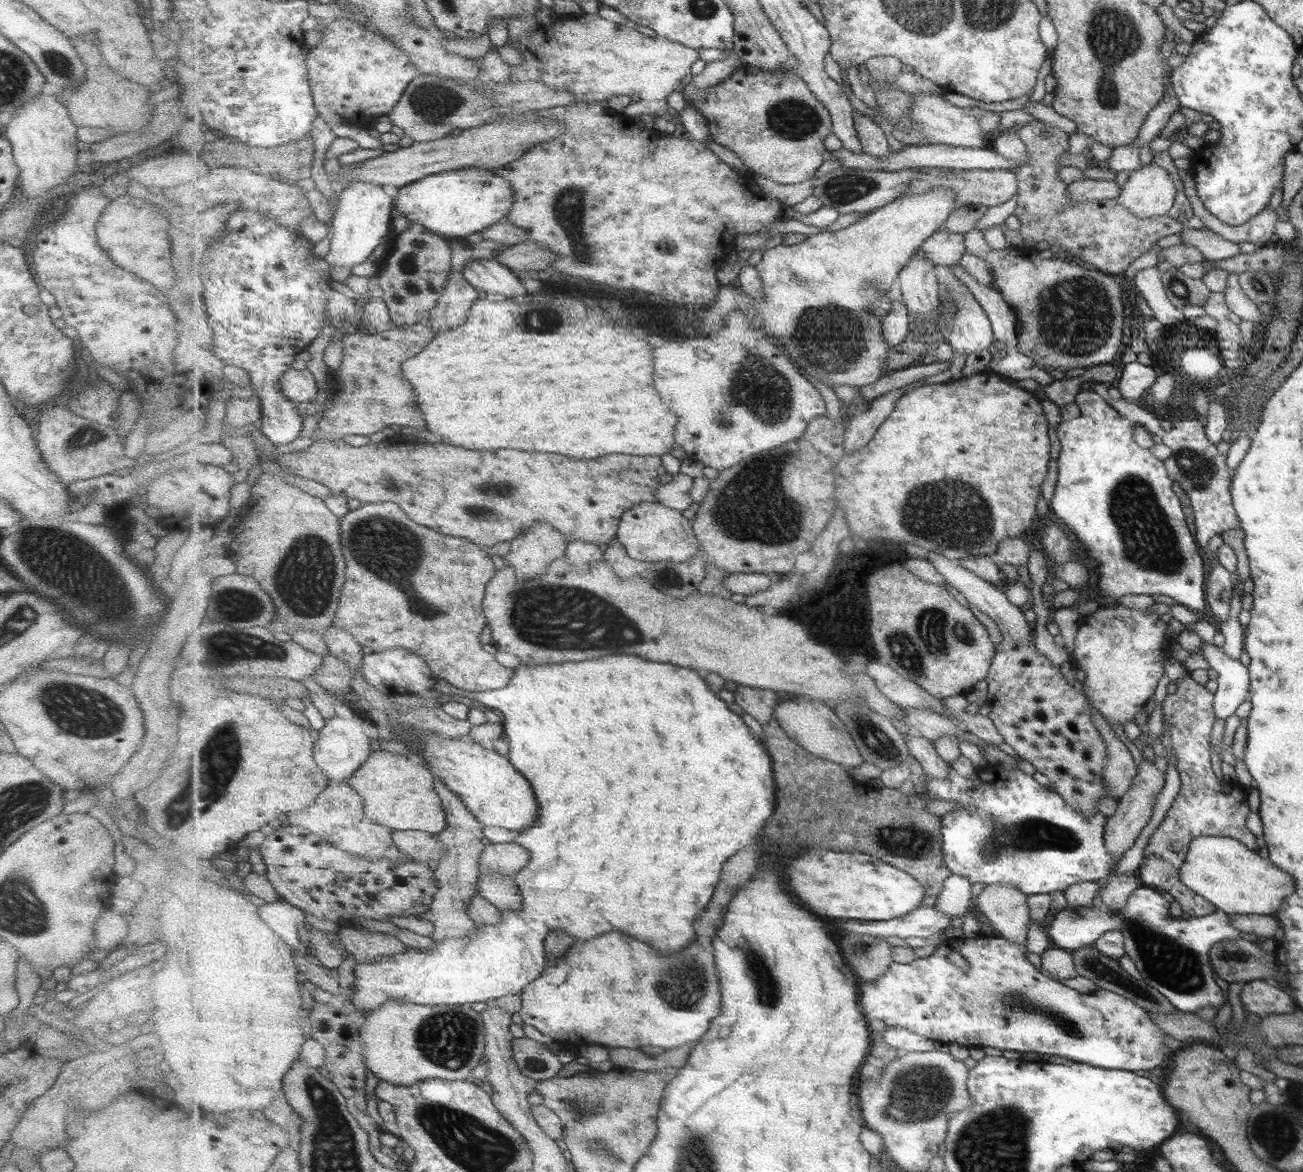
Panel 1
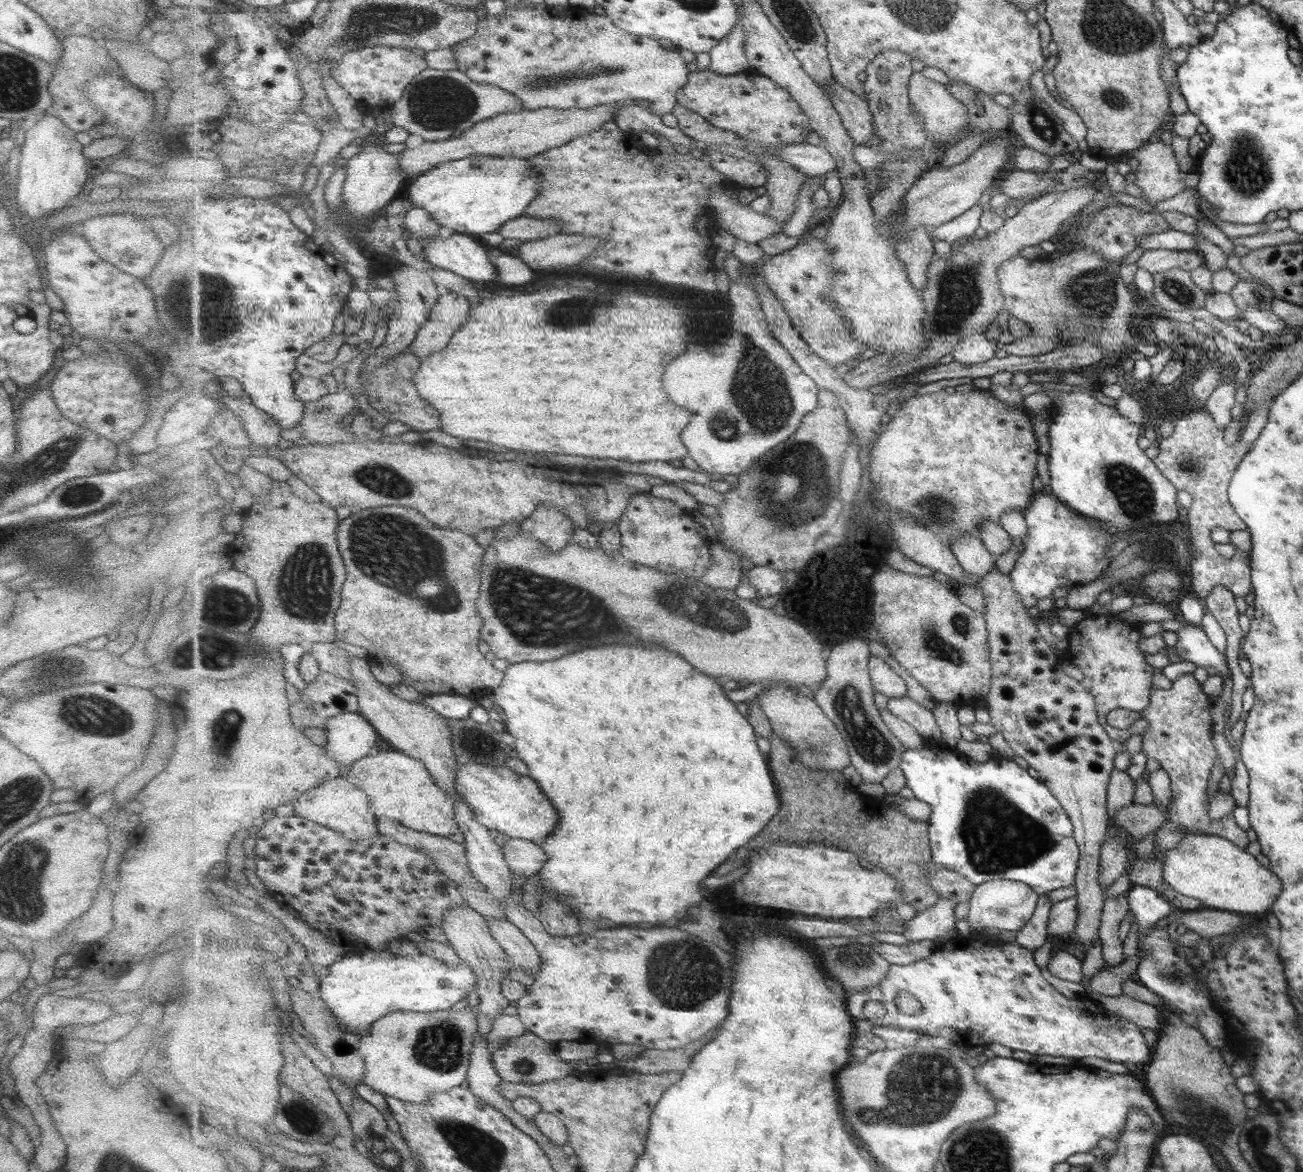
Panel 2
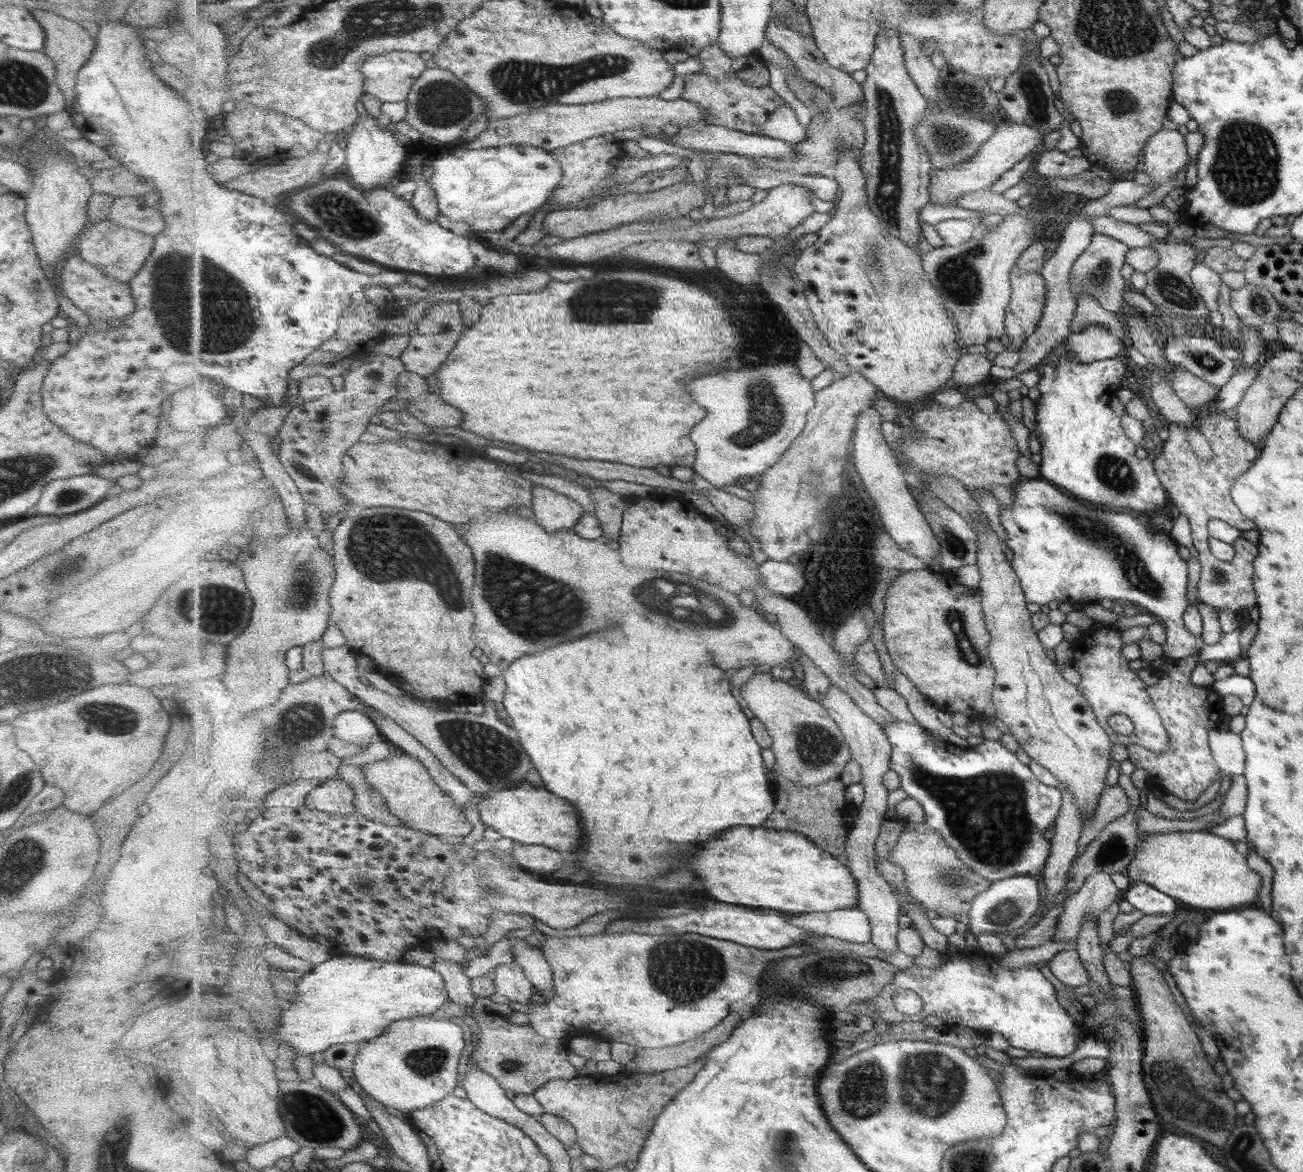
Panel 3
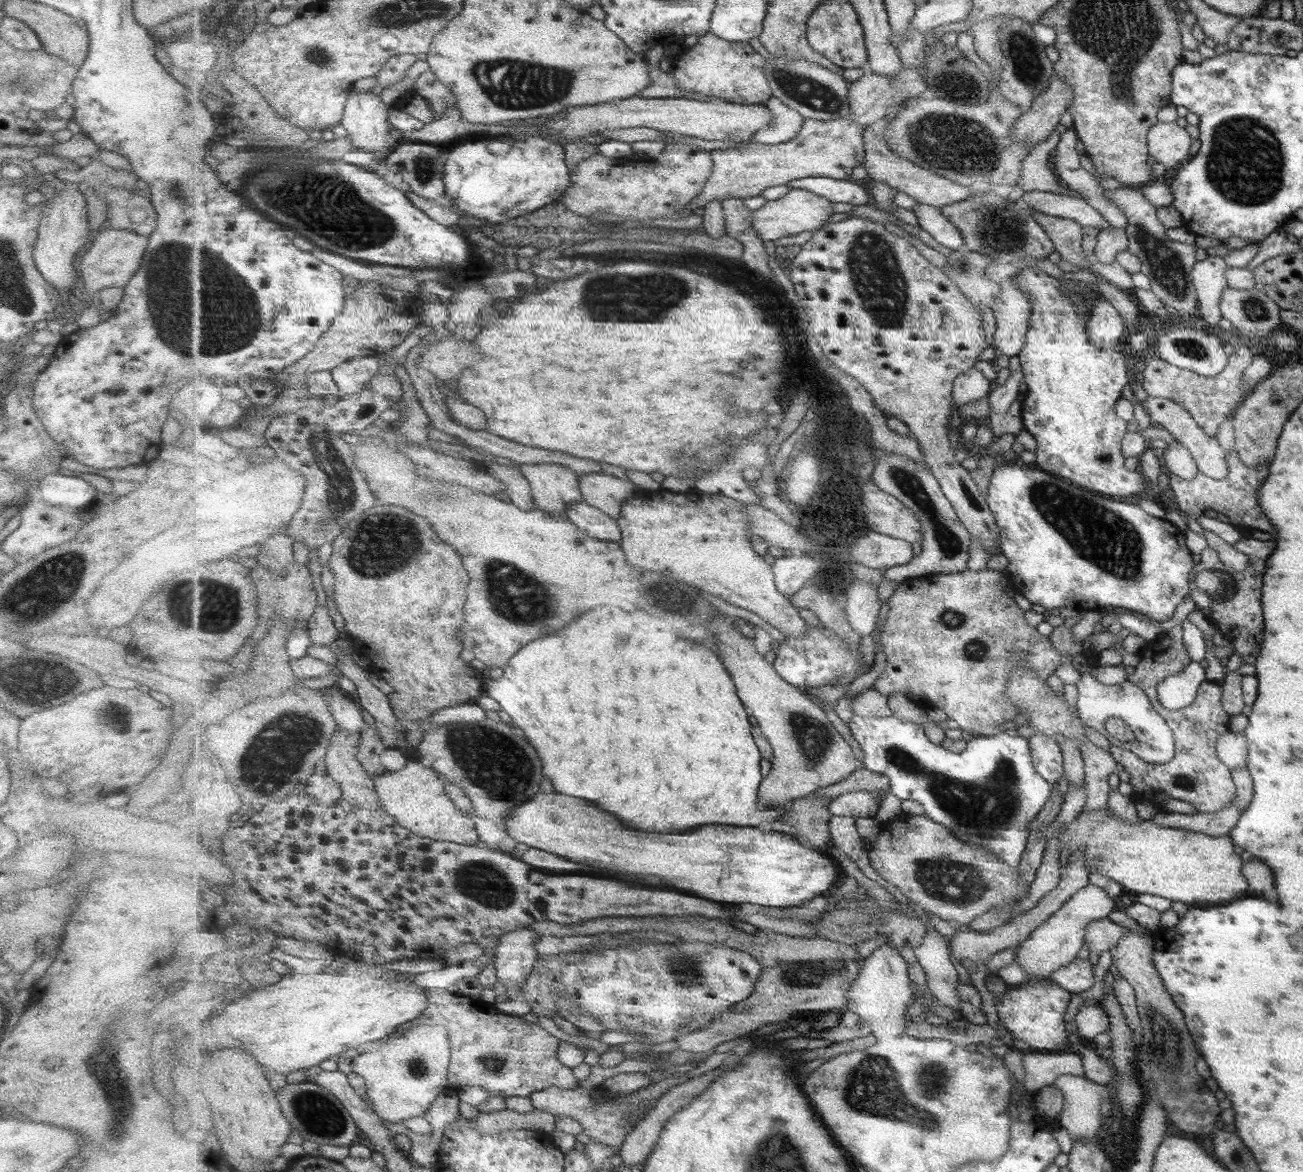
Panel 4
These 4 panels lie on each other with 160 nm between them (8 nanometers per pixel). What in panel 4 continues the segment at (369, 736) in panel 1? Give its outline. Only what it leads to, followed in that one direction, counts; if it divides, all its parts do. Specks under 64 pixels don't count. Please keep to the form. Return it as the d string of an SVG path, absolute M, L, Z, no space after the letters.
M338 686L326 687L322 694L326 695L331 714L341 729L361 733L367 728L359 703L353 696L347 695Z

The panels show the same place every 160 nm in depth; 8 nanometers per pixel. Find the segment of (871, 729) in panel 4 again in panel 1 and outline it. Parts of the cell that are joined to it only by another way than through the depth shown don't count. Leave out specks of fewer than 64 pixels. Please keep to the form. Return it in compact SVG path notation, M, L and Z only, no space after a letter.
M949 763L948 775L942 779L927 772L926 790L935 799L960 802L962 809L955 809L943 817L943 855L953 875L966 876L973 884L1007 884L1021 894L1048 894L1065 891L1079 882L1101 880L1110 873L1119 859L1111 859L1104 838L1106 818L1098 811L1087 819L1078 814L1061 795L1041 786L1031 775L1015 767L1005 769L995 765L975 769L969 776L962 776Z

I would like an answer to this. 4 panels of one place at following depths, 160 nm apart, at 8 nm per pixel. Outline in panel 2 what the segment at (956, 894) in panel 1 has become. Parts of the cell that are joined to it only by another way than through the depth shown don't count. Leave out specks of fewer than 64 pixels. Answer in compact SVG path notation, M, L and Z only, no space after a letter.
M954 900L940 901L925 912L919 912L912 919L904 924L903 935L907 940L921 942L923 940L937 940L941 936L947 936L951 930L955 929L957 919L955 919Z

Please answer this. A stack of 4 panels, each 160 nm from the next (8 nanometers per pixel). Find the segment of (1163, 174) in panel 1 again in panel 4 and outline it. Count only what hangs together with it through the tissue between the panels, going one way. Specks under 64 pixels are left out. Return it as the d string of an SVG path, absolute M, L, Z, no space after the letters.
M1156 122L1146 134L1147 150L1154 162L1168 168L1177 168L1189 154L1189 134L1174 123Z

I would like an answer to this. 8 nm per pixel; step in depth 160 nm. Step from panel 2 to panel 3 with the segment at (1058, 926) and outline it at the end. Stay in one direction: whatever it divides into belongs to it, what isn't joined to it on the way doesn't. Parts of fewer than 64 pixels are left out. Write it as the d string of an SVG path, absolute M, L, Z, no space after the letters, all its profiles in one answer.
M1062 902L1051 908L1038 923L1016 936L1011 948L1031 948L1051 941L1057 930L1058 914L1062 912Z

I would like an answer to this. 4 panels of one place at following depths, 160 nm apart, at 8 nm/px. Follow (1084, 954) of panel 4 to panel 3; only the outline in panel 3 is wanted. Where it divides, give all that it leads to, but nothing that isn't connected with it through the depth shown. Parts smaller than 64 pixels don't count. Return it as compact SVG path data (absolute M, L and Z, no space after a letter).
M1076 949L1061 950L1046 964L1051 974L1065 986L1079 987L1088 984L1086 969L1082 966Z

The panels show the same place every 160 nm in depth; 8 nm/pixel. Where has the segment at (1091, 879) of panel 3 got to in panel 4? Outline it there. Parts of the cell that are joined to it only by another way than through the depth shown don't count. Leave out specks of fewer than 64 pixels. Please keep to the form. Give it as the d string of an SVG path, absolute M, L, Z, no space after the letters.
M1088 884L1081 891L1075 892L1067 902L1063 903L1061 908L1057 909L1049 918L1046 918L1033 932L1029 933L1029 936L1024 941L1021 941L1015 947L1016 957L1014 961L1025 972L1028 980L1049 979L1052 972L1069 965L1075 959L1077 952L1082 948L1085 924L1092 920L1106 917L1111 910L1113 910L1113 900L1107 897L1107 894L1099 887Z

